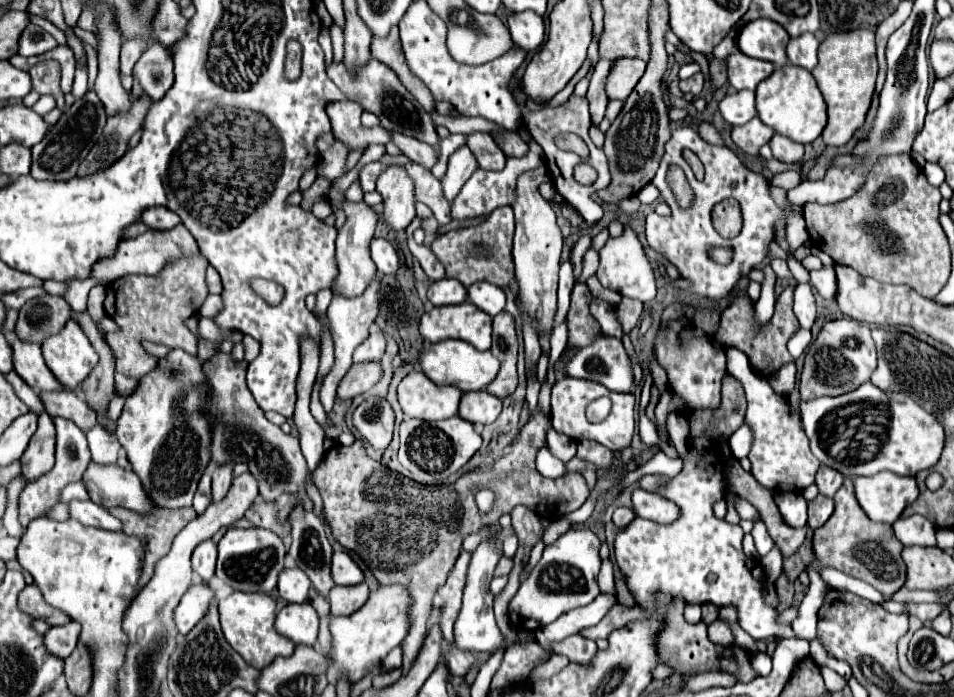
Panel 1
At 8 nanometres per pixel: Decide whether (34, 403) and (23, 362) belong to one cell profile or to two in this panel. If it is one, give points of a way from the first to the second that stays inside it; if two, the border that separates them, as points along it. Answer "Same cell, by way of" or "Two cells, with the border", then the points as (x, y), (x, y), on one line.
Two cells, with the border (13, 369), (18, 373), (18, 376), (24, 379), (24, 382), (30, 388), (36, 391), (36, 394), (40, 395)

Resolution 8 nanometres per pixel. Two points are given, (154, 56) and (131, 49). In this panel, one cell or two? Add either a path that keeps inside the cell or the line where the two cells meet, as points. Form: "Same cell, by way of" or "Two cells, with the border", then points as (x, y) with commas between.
Two cells, with the border (134, 74), (134, 66), (136, 65), (136, 62), (138, 62), (138, 60), (142, 57), (143, 51), (147, 50), (150, 40)

